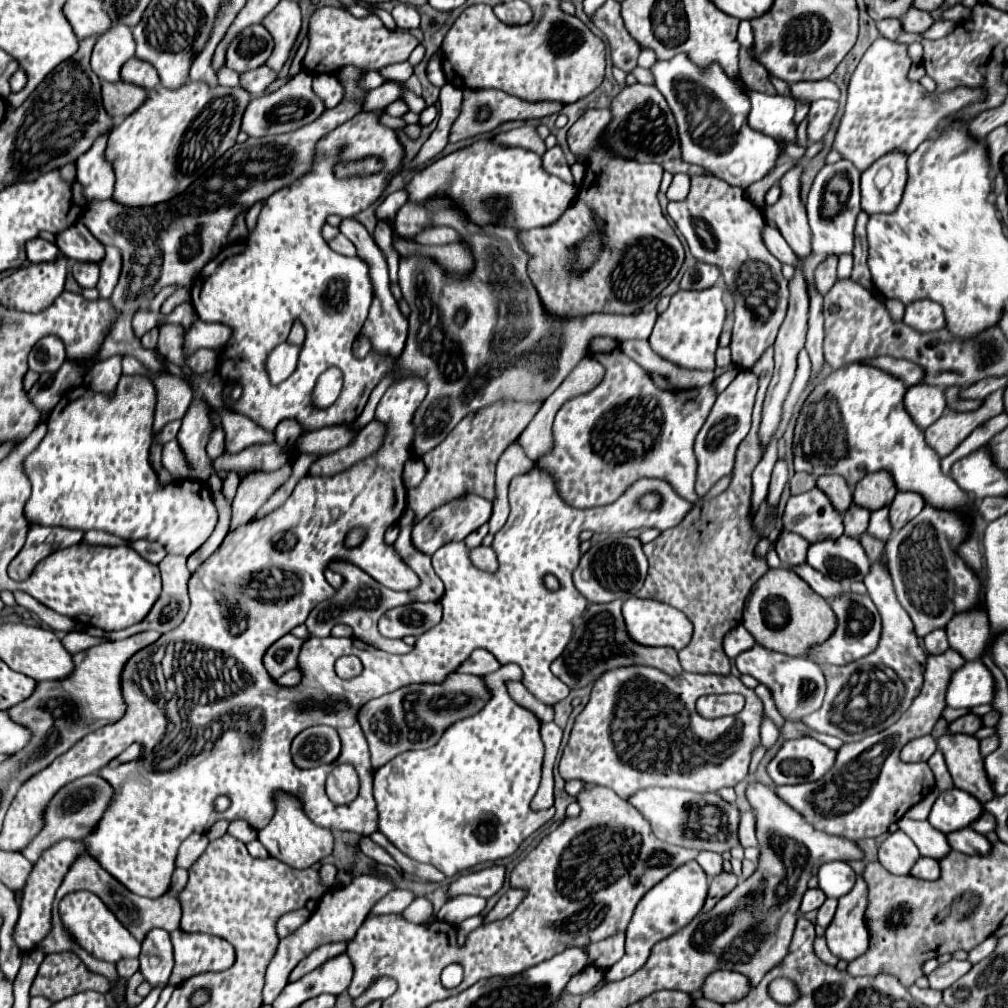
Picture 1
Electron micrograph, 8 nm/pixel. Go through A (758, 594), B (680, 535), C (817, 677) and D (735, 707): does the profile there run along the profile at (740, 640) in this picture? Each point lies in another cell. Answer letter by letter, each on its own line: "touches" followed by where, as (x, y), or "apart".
A: touches (749, 632)
B: touches (723, 641)
C: touches (745, 651)
D: apart

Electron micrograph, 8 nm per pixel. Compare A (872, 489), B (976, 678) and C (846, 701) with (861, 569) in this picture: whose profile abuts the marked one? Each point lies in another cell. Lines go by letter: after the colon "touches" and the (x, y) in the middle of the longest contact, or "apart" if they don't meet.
A: apart
B: apart
C: touches (868, 572)

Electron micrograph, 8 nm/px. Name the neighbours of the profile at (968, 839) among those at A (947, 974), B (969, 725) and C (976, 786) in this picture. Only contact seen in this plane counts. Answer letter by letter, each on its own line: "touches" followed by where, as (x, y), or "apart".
A: apart
B: apart
C: apart

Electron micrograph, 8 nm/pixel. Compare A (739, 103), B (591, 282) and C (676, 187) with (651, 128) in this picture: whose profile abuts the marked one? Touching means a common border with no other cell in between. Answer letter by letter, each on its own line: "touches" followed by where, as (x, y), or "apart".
A: touches (677, 131)
B: touches (619, 155)
C: touches (683, 173)

